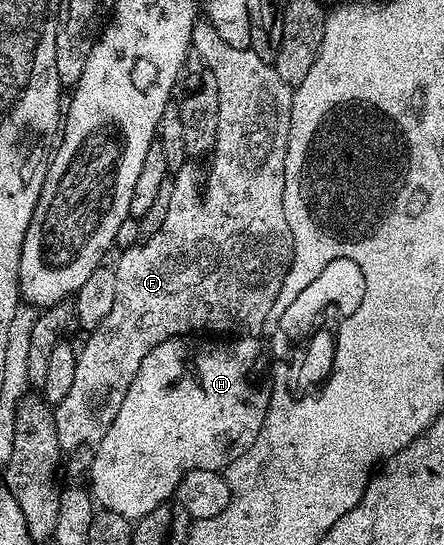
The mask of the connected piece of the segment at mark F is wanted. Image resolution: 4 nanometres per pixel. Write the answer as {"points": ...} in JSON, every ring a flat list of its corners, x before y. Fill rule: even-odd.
{"points":[[210,22,196,23,195,27,191,29,191,48,193,49,194,55,198,57,203,65,205,65,205,67,209,70,213,70,213,78,217,78,217,138,215,139,214,148,212,148,209,153,211,169,208,170,207,177,205,177,203,180,202,174,199,173,193,165,191,165,194,163,184,163,183,167,174,173,173,194,172,198,170,199,169,210,166,211,165,220,163,223,161,223,160,228,151,235,148,235,142,242,134,244,132,248,122,249,122,251,118,253,119,261,114,261,113,264,115,269,115,277,117,278,117,294,113,301,113,307,109,309,109,315,105,317,105,322,101,322,101,326,94,328,93,331,91,331,91,333,86,337,87,341,84,342,83,348,81,344,81,347,78,349,77,371,75,377,73,377,73,386,70,388,69,394,65,394,65,398,61,398,61,402,57,405,54,405,53,408,55,413,55,425,57,426,57,442,59,443,60,449,67,454,75,452,75,450,78,448,86,448,88,446,98,445,99,439,107,433,109,426,113,426,113,418,117,418,117,410,121,410,121,402,125,402,125,394,129,394,129,386,133,386,133,378,137,378,137,370,141,370,141,362,145,358,145,354,149,354,149,350,153,350,153,346,161,346,161,342,165,342,166,340,187,338,192,334,215,334,211,332,227,332,223,334,226,334,231,338,238,338,240,336,255,336,256,334,259,334,259,331,261,331,263,327,266,329,269,321,271,320,273,302,277,302,277,294,281,294,281,286,285,282,285,274,291,265,291,259,293,258,293,234,289,230,289,222,285,222,285,202,283,199,285,198,285,158,287,157,287,147,289,146,289,126,291,125,291,97,293,95,292,85,281,82,281,78,277,74,275,65,266,64,266,62,264,62,255,52,251,51,250,48,229,46,229,42,225,42,225,38,221,38,221,34,217,34,217,30,210,24]]}

